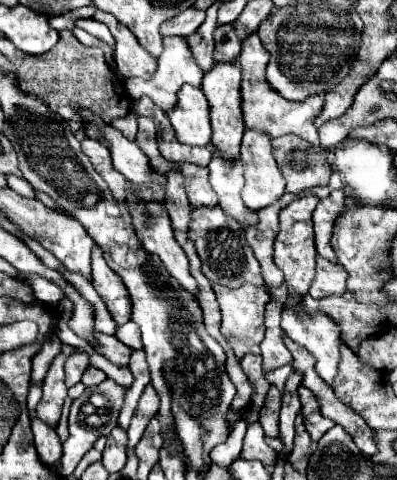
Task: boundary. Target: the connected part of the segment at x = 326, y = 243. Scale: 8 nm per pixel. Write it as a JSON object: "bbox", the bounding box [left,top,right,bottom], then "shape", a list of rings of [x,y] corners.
{"bbox":[314,191,344,261],"shape":[[[334,191],[330,197],[322,199],[314,211],[314,233],[316,233],[316,249],[318,253],[328,259],[328,261],[336,261],[336,253],[330,245],[332,239],[332,227],[336,223],[336,219],[342,215],[344,211],[344,193],[342,191]]]}

